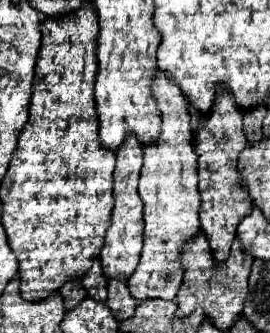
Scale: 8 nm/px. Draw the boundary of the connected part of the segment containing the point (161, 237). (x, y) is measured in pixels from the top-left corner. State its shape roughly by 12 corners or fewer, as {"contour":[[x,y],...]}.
{"contour":[[152,76],[162,114],[144,144],[144,248],[128,288],[174,300],[180,244],[200,230],[186,96]]}

